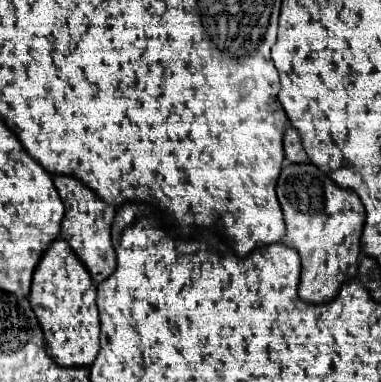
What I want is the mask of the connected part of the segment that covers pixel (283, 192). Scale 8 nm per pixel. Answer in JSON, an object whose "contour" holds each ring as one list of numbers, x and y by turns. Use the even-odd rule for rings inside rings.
{"contour":[[287,164,281,170,279,182,277,182,277,198,285,216,287,232,283,236,283,244,289,248,295,248,301,256,301,284,299,284,299,298,311,304,329,302,337,296,341,284,345,280,351,280,357,276,357,262,359,262,359,236,365,222,365,208,359,200,359,196,353,190,341,188,331,178,321,172,315,164]]}

